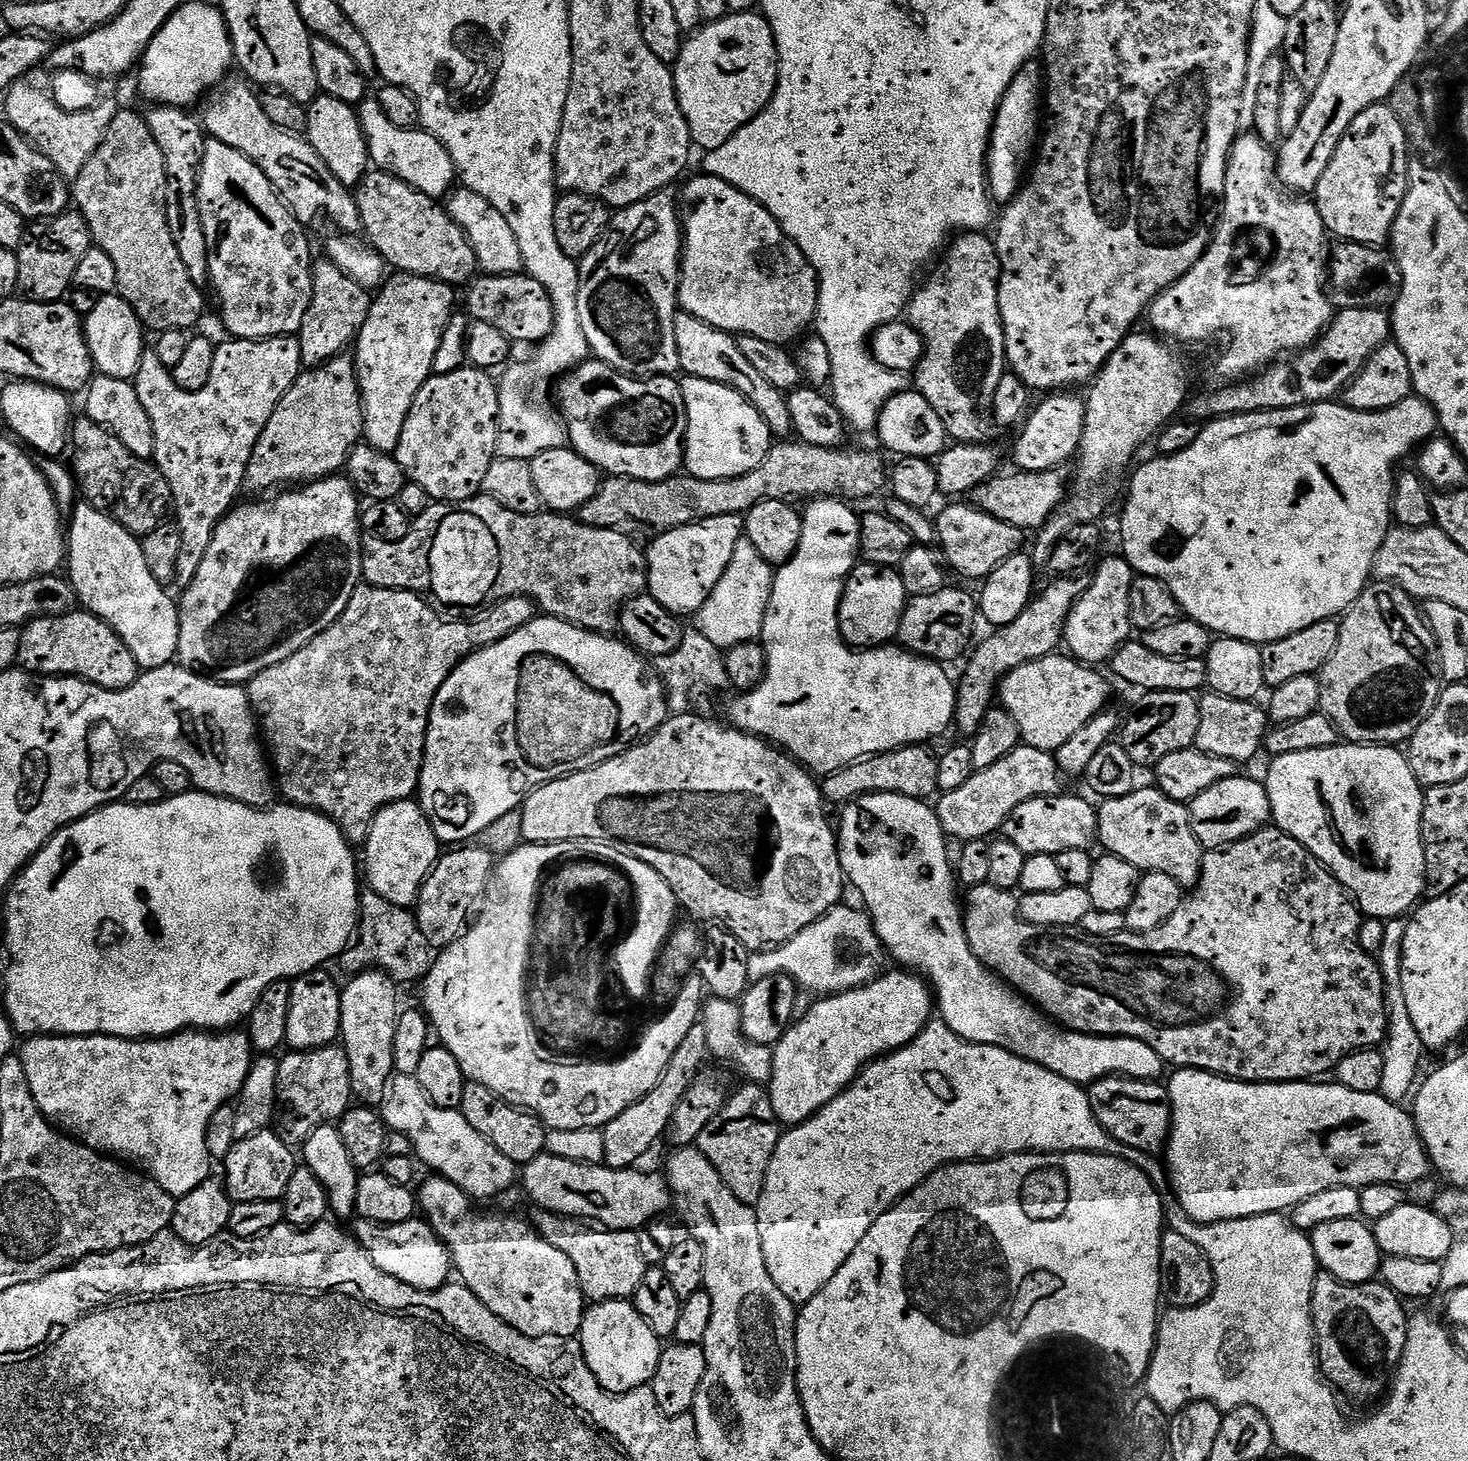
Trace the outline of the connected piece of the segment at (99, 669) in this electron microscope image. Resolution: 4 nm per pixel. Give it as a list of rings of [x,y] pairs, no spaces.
[[[87,610],[31,620],[20,632],[18,664],[23,671],[38,676],[75,676],[113,690],[129,688],[142,671],[120,635]]]

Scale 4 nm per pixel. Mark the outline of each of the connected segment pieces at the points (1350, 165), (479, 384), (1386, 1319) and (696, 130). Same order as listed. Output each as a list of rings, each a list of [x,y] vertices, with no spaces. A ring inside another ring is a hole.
[[[1387,103],[1370,106],[1362,110],[1358,118],[1354,118],[1330,166],[1326,166],[1326,174],[1322,174],[1322,182],[1318,182],[1314,193],[1314,203],[1316,209],[1322,214],[1324,227],[1337,241],[1349,240],[1355,244],[1373,246],[1384,246],[1389,243],[1396,215],[1408,189],[1408,165],[1410,163],[1408,156],[1410,156],[1410,149],[1404,126]]]
[[[463,366],[453,373],[431,375],[425,384],[420,387],[418,394],[414,398],[414,406],[410,406],[410,414],[406,418],[406,426],[402,426],[402,438],[398,438],[398,446],[394,453],[398,466],[402,466],[405,477],[409,481],[412,480],[425,492],[426,495],[432,496],[433,501],[443,502],[445,504],[457,504],[463,500],[469,500],[475,496],[481,495],[483,482],[486,479],[486,474],[489,473],[492,460],[498,456],[496,450],[496,439],[498,438],[498,430],[500,429],[500,393],[498,391],[497,381],[492,381],[487,371],[483,368],[474,368],[471,366]]]
[[[1321,1271],[1317,1275],[1312,1291],[1312,1325],[1316,1331],[1316,1355],[1324,1379],[1341,1397],[1379,1401],[1389,1391],[1408,1341],[1410,1316],[1409,1313],[1404,1313],[1404,1307],[1405,1301],[1383,1282],[1344,1284],[1329,1272]]]
[[[759,11],[724,14],[717,24],[707,24],[685,39],[672,77],[693,145],[716,152],[771,102],[776,93],[780,59],[772,28]]]

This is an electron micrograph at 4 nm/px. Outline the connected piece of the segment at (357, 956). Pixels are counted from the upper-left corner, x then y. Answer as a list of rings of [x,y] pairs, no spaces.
[[[365,887],[360,893],[360,919],[358,931],[351,945],[344,950],[342,963],[348,974],[359,974],[369,970],[385,972],[397,985],[423,981],[432,968],[434,949],[418,926],[415,915],[407,908],[386,902],[382,894]]]

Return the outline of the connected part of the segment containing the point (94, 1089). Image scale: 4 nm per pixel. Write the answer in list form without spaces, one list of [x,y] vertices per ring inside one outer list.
[[[189,1030],[178,1032],[175,1036],[161,1036],[150,1040],[123,1040],[117,1036],[34,1036],[25,1039],[23,1043],[24,1049],[19,1049],[18,1055],[26,1070],[26,1082],[30,1082],[34,1102],[38,1102],[38,1110],[42,1110],[42,1114],[47,1116],[53,1125],[79,1138],[86,1147],[93,1148],[95,1152],[101,1154],[111,1154],[135,1166],[158,1186],[162,1186],[162,1190],[169,1192],[173,1198],[190,1194],[190,1190],[202,1186],[202,1182],[208,1179],[213,1171],[214,1164],[207,1150],[207,1127],[210,1126],[210,1120],[214,1117],[216,1110],[235,1101],[240,1095],[254,1059],[252,1041],[244,1030],[224,1030],[219,1034],[212,1030]]]

